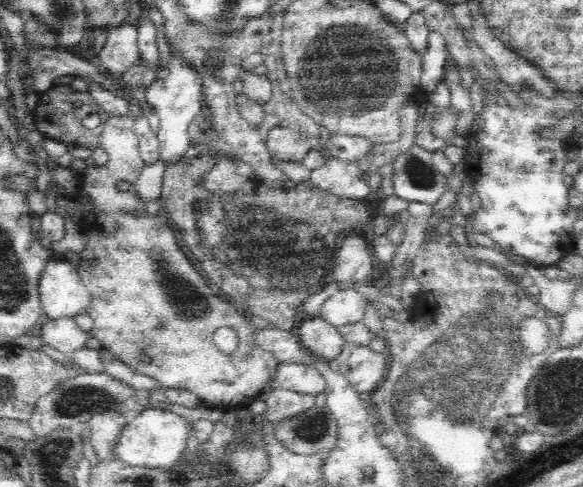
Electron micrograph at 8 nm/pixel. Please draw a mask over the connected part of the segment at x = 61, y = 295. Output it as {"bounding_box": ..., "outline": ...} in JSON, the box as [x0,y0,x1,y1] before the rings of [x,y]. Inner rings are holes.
{"bounding_box":[39,261,91,320],"outline":[[[51,261],[40,276],[39,294],[44,320],[75,318],[85,314],[91,303],[76,267]]]}

